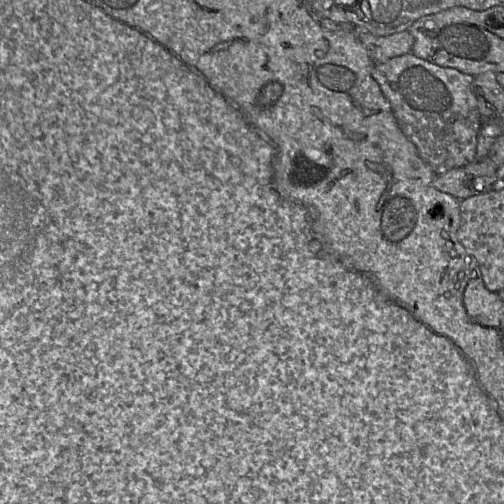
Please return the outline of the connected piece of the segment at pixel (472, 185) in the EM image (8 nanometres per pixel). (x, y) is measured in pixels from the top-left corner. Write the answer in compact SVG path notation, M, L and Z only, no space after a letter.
M463 167L453 168L448 172L435 176L432 186L437 190L450 194L458 200L491 191L494 183L484 182L483 178L469 176Z

